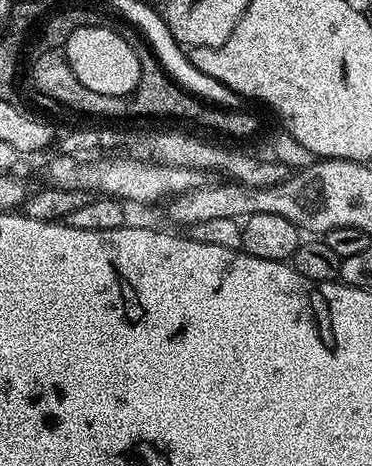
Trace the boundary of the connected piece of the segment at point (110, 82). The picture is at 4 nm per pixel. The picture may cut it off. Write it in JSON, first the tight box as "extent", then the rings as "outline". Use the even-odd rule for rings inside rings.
{"extent":[64,23,142,97],"outline":[[[95,23],[81,25],[72,35],[68,35],[64,52],[72,71],[76,71],[76,79],[84,83],[84,87],[92,91],[100,91],[100,95],[120,95],[127,97],[134,92],[140,83],[142,74],[142,57],[130,46],[126,37],[121,37],[114,29]]]}

